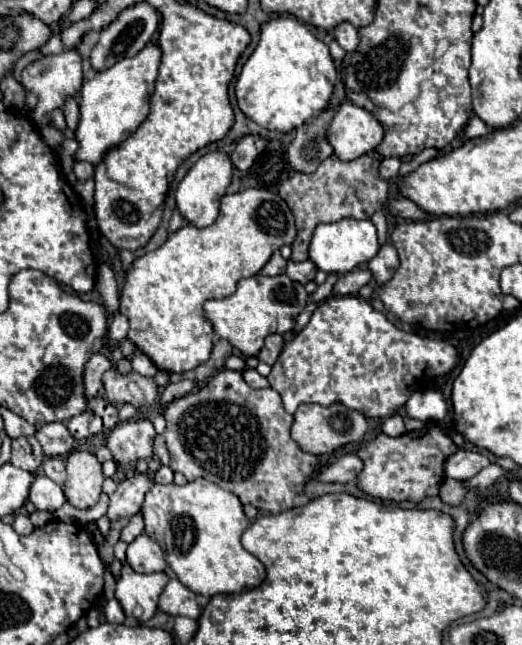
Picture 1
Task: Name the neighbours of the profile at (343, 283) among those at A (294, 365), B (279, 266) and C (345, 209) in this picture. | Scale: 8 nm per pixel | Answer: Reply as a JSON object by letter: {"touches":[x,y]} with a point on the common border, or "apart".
{"A":{"touches":[344,294]},"B":"apart","C":"apart"}

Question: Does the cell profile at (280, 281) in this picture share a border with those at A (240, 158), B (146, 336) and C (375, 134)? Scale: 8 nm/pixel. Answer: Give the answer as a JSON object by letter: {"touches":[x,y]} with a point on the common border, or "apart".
{"A":"apart","B":{"touches":[223,297]},"C":"apart"}

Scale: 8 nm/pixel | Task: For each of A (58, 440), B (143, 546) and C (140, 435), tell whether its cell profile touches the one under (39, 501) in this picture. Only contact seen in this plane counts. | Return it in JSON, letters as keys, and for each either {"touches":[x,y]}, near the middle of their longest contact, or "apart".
{"A":"apart","B":"apart","C":"apart"}

